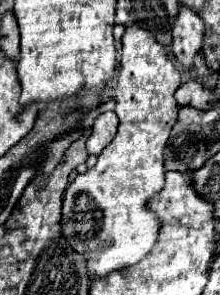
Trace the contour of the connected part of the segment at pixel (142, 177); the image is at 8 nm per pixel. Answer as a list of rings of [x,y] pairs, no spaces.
[[[129,25],[123,35],[123,49],[121,49],[121,65],[119,65],[119,79],[115,85],[115,113],[119,117],[119,131],[115,139],[101,151],[97,165],[67,187],[63,199],[63,219],[61,229],[63,237],[87,259],[89,277],[105,277],[111,271],[125,269],[141,261],[153,247],[157,239],[157,217],[147,209],[147,201],[161,191],[165,181],[165,167],[163,167],[163,151],[171,133],[171,127],[177,121],[177,103],[173,93],[181,85],[181,75],[173,67],[167,57],[167,49],[157,43],[151,31],[145,31],[137,25]]]

